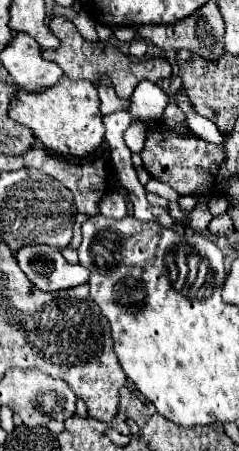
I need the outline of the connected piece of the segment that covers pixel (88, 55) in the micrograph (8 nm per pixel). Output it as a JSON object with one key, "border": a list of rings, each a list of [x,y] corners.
{"border":[[[52,17],[50,21],[50,31],[60,39],[60,47],[54,49],[54,51],[42,51],[42,57],[48,59],[48,61],[54,61],[62,67],[64,75],[68,79],[86,79],[90,83],[98,83],[100,77],[110,77],[112,85],[114,85],[114,91],[118,97],[130,97],[136,89],[136,85],[142,81],[142,79],[148,79],[148,81],[160,81],[160,79],[168,79],[172,75],[172,67],[166,59],[162,57],[154,57],[154,59],[144,59],[140,63],[132,63],[132,67],[128,65],[128,57],[124,53],[120,53],[114,45],[108,45],[108,43],[98,43],[98,45],[92,45],[88,41],[82,39],[82,35],[78,33],[78,29],[74,27],[72,21],[68,21],[66,17]]]}

